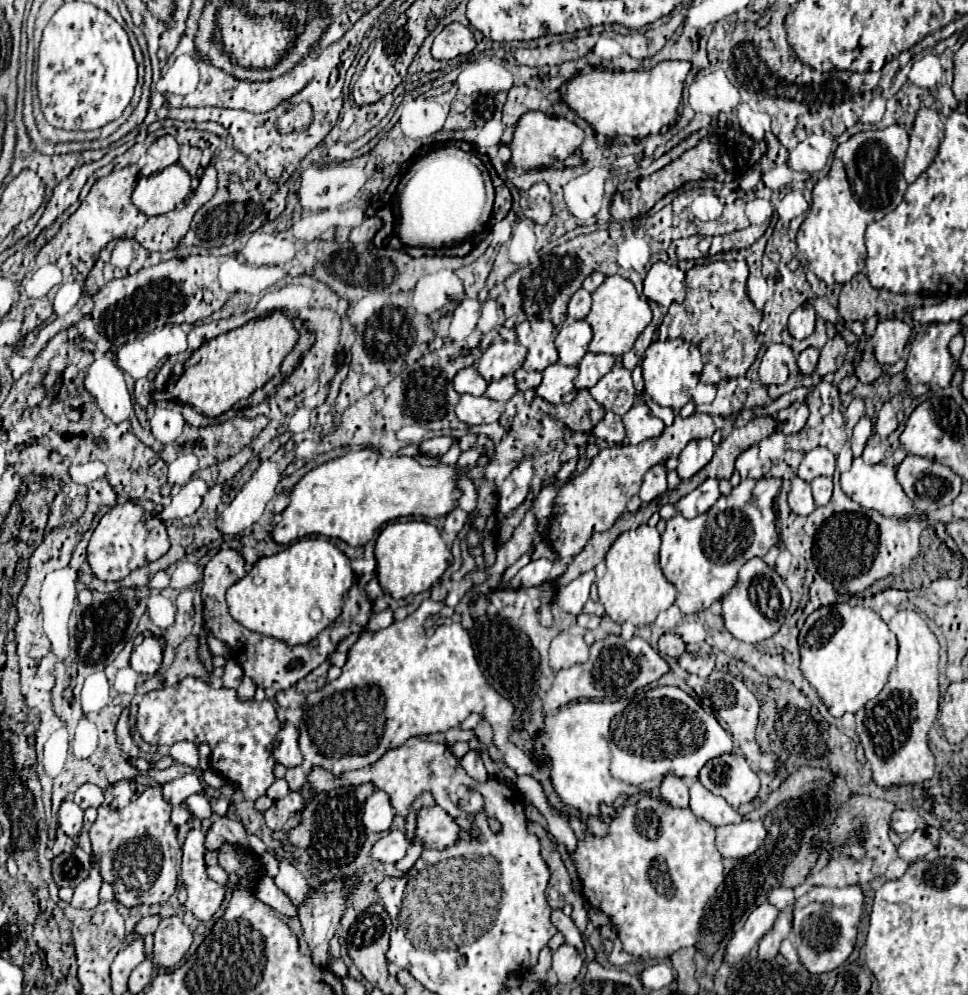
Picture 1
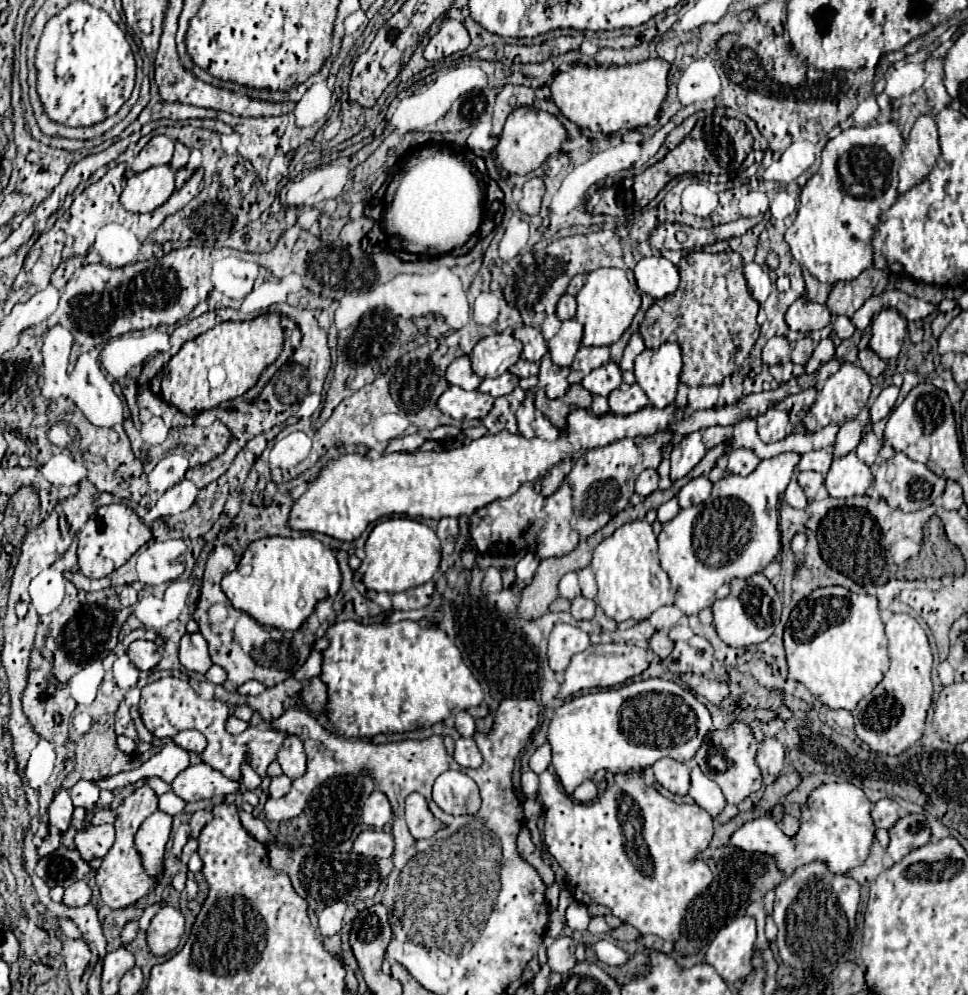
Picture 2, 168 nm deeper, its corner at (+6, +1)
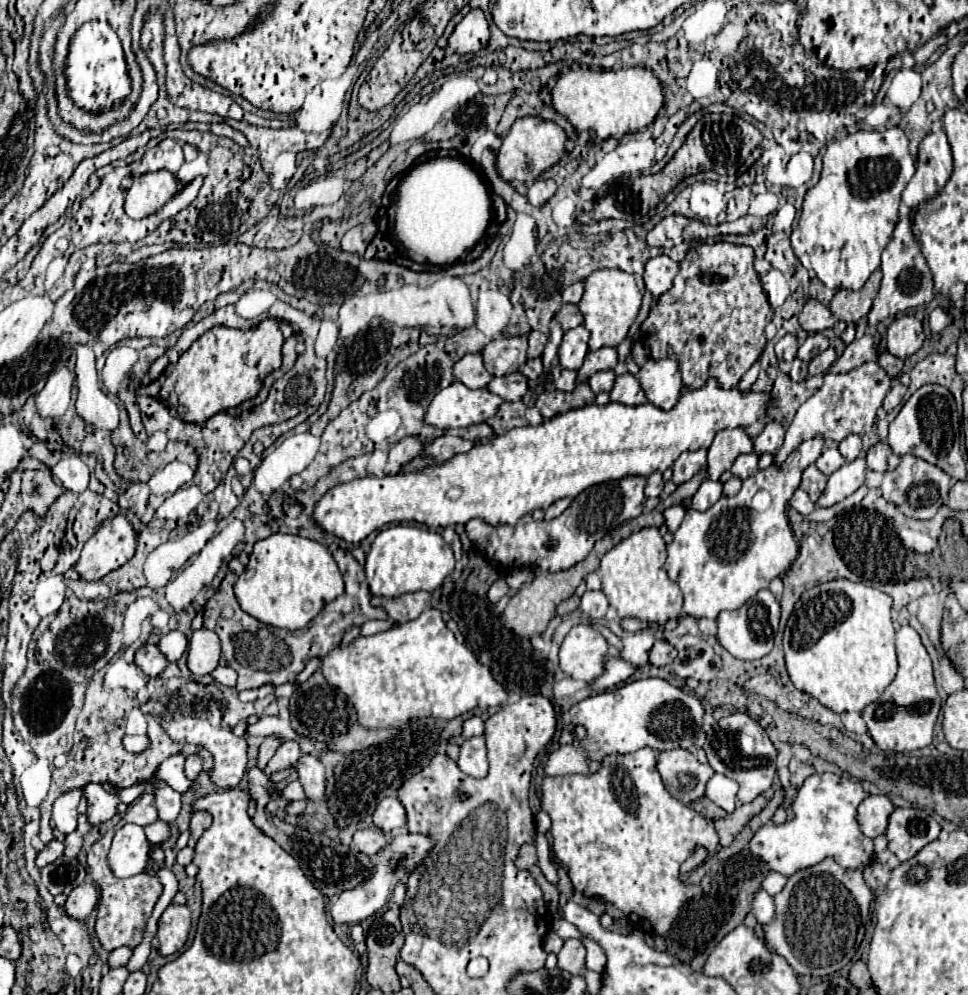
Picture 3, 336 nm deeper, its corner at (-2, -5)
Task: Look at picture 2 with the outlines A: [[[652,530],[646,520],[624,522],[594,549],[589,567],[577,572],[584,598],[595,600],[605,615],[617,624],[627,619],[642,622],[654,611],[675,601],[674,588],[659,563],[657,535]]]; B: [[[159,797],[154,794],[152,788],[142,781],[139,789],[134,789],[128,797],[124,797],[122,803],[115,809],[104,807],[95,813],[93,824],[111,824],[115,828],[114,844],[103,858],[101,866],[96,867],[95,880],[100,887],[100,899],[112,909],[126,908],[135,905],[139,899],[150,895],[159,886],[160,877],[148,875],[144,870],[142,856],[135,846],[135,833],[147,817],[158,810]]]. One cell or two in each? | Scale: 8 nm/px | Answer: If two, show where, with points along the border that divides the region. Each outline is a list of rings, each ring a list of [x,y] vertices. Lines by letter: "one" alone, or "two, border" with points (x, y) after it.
A: two, border (588, 568), (593, 572), (596, 583), (595, 599)
B: one

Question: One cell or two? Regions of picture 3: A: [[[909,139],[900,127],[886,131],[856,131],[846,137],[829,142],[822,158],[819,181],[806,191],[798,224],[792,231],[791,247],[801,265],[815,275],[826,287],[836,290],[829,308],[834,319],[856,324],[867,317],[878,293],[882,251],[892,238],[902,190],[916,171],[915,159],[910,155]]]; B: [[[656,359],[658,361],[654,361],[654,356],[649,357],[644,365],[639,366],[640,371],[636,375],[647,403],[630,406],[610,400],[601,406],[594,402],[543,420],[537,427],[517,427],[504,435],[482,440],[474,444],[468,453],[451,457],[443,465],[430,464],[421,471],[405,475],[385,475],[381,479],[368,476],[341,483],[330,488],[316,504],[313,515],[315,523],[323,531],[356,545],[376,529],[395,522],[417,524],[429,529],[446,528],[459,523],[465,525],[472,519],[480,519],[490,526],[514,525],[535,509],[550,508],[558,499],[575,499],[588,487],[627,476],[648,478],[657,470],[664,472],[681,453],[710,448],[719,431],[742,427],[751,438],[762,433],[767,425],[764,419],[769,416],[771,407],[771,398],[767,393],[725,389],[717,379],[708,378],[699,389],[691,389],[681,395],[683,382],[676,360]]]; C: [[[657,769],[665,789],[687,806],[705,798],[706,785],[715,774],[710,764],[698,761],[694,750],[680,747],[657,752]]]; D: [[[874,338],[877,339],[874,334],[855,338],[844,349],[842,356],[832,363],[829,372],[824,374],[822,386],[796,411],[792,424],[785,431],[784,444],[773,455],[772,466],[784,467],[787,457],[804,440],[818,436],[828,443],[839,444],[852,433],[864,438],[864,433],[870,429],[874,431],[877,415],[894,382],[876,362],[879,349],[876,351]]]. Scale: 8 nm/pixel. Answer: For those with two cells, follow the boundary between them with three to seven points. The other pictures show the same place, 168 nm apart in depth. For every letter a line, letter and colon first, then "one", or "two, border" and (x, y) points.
A: two, border (880, 268), (876, 268), (863, 285), (856, 290), (839, 288), (836, 291)
B: two, border (681, 395), (668, 410), (663, 410), (651, 402), (647, 402)
C: one
D: two, border (875, 361), (863, 363), (850, 368), (846, 372), (828, 372)

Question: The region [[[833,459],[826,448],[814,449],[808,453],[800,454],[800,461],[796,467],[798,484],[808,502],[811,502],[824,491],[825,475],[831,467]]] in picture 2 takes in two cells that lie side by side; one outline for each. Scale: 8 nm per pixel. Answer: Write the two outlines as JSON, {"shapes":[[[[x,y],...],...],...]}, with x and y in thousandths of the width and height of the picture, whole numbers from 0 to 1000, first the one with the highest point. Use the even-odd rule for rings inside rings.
{"shapes":[[[[853,450],[841,451],[835,455],[826,456],[826,463],[822,469],[822,475],[841,473],[849,475],[852,478],[855,476],[860,464],[861,461]]],[[[831,473],[822,475],[824,480],[824,486],[829,492],[831,492],[831,496],[835,505],[838,505],[844,499],[847,499],[848,496],[845,493],[851,493],[852,487],[852,478],[849,475],[844,475],[841,473]]]]}

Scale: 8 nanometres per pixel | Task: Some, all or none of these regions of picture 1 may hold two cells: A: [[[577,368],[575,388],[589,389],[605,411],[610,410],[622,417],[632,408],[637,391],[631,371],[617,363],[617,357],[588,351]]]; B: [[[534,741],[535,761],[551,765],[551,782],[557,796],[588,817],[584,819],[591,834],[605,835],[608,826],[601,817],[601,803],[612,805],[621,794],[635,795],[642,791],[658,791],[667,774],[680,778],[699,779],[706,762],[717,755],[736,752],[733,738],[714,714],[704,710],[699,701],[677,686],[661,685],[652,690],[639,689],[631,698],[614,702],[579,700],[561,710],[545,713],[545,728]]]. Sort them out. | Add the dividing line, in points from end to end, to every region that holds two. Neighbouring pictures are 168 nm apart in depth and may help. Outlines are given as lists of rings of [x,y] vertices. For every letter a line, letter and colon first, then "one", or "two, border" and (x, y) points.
A: two, border (617, 363), (603, 375), (589, 389)
B: one

